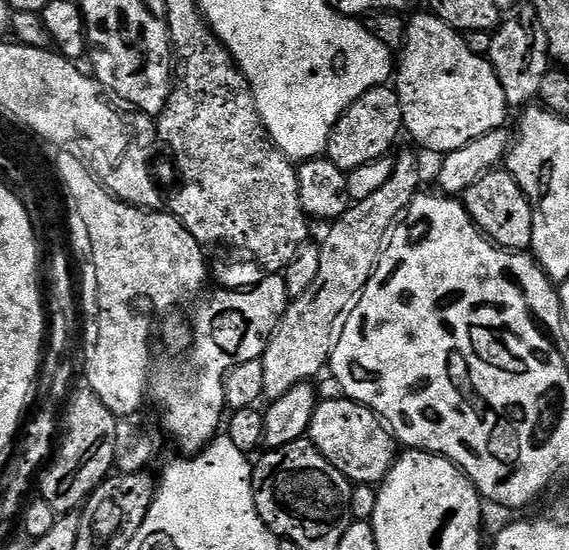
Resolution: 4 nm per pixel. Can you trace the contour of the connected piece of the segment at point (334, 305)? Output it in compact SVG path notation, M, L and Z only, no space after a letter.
M406 151L402 156L397 156L394 172L387 184L377 193L372 193L363 203L351 206L349 213L344 218L337 220L334 227L326 235L326 240L320 243L320 273L316 273L316 282L304 297L293 300L282 314L278 328L270 337L266 345L266 352L262 354L261 361L264 365L263 396L267 400L280 399L289 393L292 388L301 383L317 380L317 375L327 370L330 355L334 351L334 344L338 342L340 333L344 333L344 325L348 325L348 317L352 317L352 309L360 301L368 281L374 276L378 267L378 259L388 242L388 236L399 222L400 216L409 207L414 196L419 194L422 175L418 172L418 159L412 152Z

